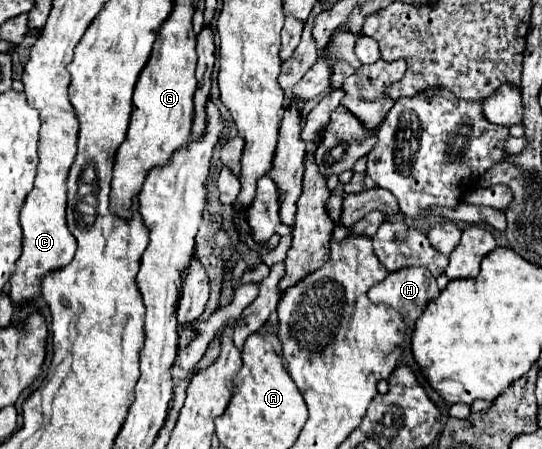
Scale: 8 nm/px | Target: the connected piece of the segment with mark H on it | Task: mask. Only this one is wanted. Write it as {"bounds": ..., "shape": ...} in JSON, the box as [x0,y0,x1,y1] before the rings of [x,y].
{"bounds":[369,267,439,321],"shape":[[[425,267],[393,271],[369,291],[369,299],[373,303],[389,305],[411,321],[417,321],[427,303],[435,297],[439,297],[439,287],[435,277]]]}

